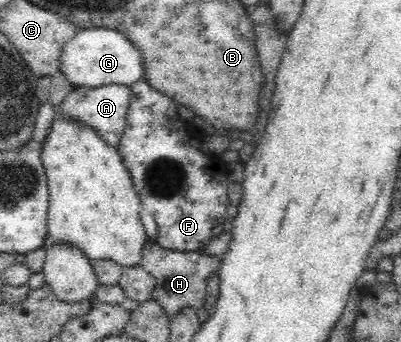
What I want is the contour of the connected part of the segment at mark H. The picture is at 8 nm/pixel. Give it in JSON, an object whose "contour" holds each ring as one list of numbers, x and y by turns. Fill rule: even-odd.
{"contour":[[146,241,141,251,139,263,156,278,156,289,152,299,156,299,166,311,168,317,172,317,186,307,198,309,204,307,206,299,206,279,216,273,220,267,222,256,204,255,199,251,186,252,163,249,162,247]]}

